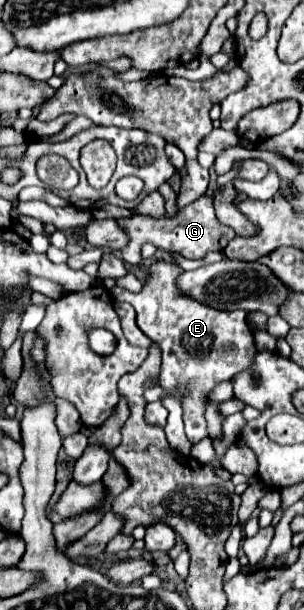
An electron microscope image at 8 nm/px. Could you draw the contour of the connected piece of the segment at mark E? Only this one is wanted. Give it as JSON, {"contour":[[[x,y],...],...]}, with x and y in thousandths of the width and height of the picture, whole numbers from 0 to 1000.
{"contour":[[[500,428],[480,441],[474,454],[474,470],[461,480],[428,480],[388,467],[362,474],[375,493],[414,493],[447,507],[454,520],[454,536],[480,552],[493,552],[520,569],[533,572],[533,602],[526,602],[526,631],[546,638],[546,644],[579,648],[592,638],[612,644],[592,651],[599,670],[605,670],[605,700],[612,700],[612,716],[625,726],[651,726],[658,720],[678,716],[678,687],[671,687],[671,670],[684,664],[678,651],[691,651],[691,638],[730,625],[763,625],[770,615],[789,608],[816,605],[836,595],[836,585],[849,579],[836,566],[836,552],[822,549],[822,536],[809,533],[809,510],[717,510],[691,507],[684,500],[664,500],[658,493],[638,493],[632,487],[612,487],[586,467],[579,457],[599,451],[599,438],[559,428]]]}

